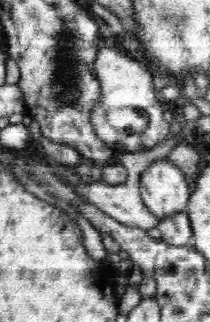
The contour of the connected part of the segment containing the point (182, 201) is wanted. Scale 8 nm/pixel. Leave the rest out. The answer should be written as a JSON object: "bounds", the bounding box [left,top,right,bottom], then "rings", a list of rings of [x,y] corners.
{"bounds":[140,157,190,220],"rings":[[[164,157],[150,163],[140,178],[141,199],[158,220],[184,212],[190,198],[186,175]]]}

